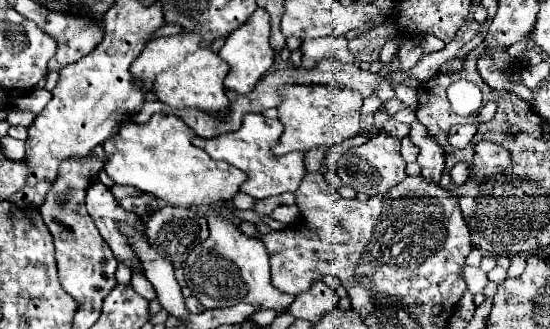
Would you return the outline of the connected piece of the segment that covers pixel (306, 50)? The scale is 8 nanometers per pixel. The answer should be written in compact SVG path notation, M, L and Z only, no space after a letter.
M342 36L304 40L300 50L302 50L302 68L306 68L306 70L314 68L318 62L322 62L326 58L336 58L336 60L348 62L348 64L354 62L352 52L348 50L348 40Z

